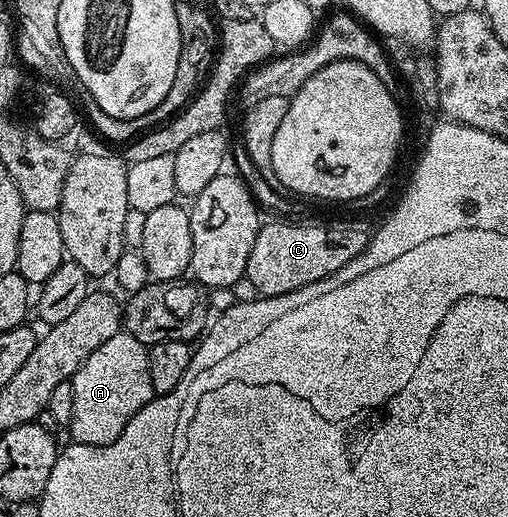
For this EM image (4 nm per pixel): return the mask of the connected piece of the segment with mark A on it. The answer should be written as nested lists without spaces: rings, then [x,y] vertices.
[[[119,332],[92,350],[81,367],[73,373],[71,387],[73,399],[69,402],[69,434],[74,443],[82,446],[106,446],[120,436],[123,428],[154,398],[149,375],[149,351],[146,343],[135,340],[135,336]]]

